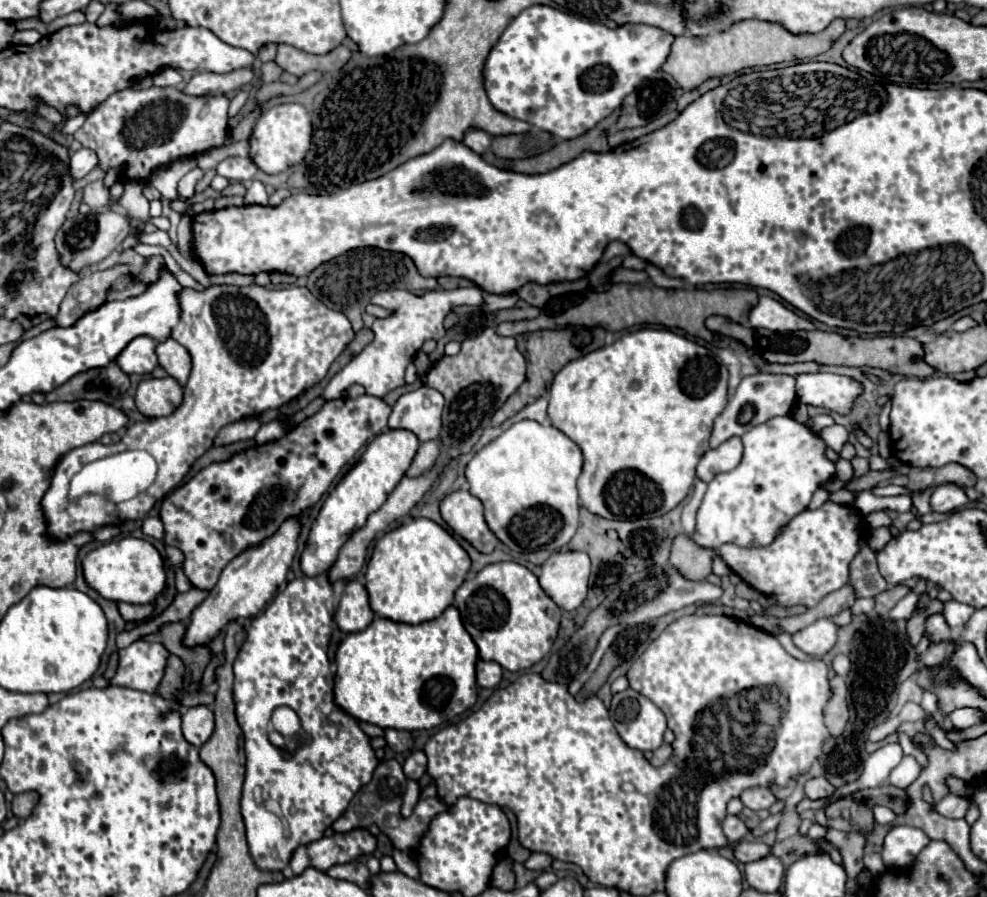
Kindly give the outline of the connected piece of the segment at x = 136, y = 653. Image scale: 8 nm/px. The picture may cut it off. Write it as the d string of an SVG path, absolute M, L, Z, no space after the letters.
M134 641L132 645L120 649L118 655L118 669L110 679L110 685L130 687L156 695L170 655L168 649L162 643Z

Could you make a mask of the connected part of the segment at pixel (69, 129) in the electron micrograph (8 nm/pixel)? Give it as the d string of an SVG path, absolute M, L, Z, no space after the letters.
M88 111L88 113L78 113L76 117L66 119L66 121L64 121L64 127L62 127L62 133L76 133L76 131L84 125L84 121L86 121L86 117L88 117L90 113L92 113L92 111Z

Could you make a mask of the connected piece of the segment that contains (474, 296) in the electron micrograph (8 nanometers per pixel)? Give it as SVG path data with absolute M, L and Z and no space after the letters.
M466 287L466 289L452 289L452 291L440 289L440 291L428 291L424 295L416 295L416 293L402 291L402 289L388 289L388 291L376 293L370 301L392 311L392 315L390 319L376 319L372 323L370 327L370 331L374 333L372 343L364 347L364 351L356 355L340 373L332 377L332 381L324 389L326 399L338 399L344 389L356 383L364 385L366 393L376 395L376 397L384 397L388 391L402 387L406 365L420 351L422 343L428 339L438 341L446 335L446 329L444 329L446 315L459 305L474 306L475 303L479 303L479 306L483 306L485 304L480 287Z

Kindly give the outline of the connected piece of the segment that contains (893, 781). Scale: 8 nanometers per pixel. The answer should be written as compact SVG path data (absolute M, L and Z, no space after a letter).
M904 757L901 763L891 771L889 782L891 785L905 789L918 779L920 770L920 765L914 757Z

